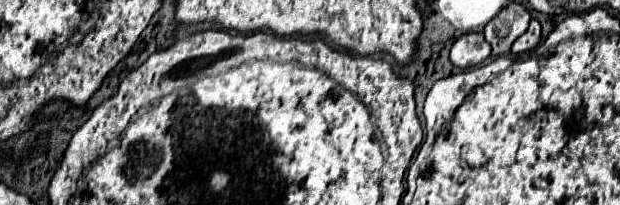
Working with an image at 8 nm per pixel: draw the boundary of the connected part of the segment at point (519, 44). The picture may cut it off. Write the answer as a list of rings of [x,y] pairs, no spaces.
[[[531,20],[529,28],[525,34],[521,34],[513,46],[511,46],[511,52],[513,54],[519,54],[519,52],[527,52],[527,50],[533,50],[537,44],[541,42],[541,24],[537,20]]]

